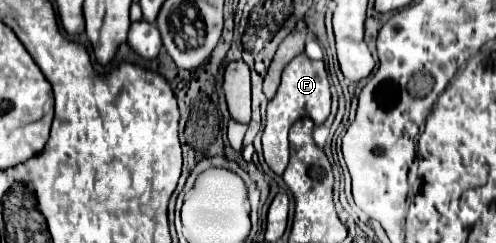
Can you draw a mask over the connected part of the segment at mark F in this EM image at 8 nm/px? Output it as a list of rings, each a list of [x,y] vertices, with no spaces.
[[[306,54],[296,56],[282,72],[282,84],[278,86],[276,96],[268,102],[266,110],[266,128],[262,134],[262,146],[264,146],[264,160],[272,168],[274,174],[282,174],[288,166],[288,130],[290,126],[300,118],[310,118],[314,122],[324,124],[324,120],[330,114],[330,84],[326,66],[322,60],[310,60]]]

